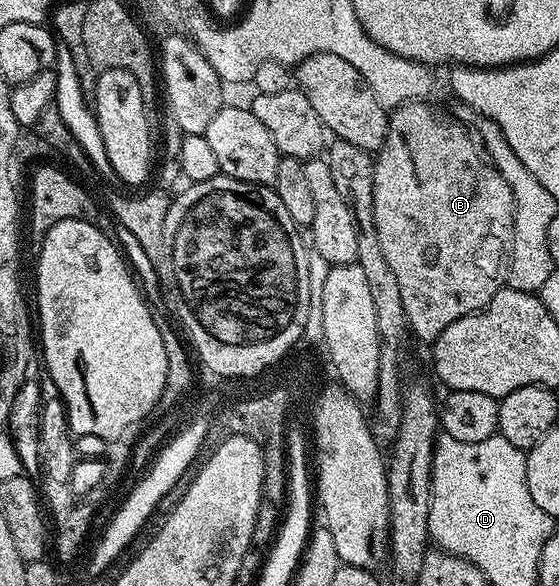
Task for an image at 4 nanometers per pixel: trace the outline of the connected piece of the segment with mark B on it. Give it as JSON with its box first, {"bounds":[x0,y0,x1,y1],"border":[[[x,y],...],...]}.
{"bounds":[373,100,515,343],"border":[[[428,100],[408,101],[389,113],[385,142],[377,150],[373,163],[375,231],[399,283],[410,334],[426,343],[437,341],[455,319],[484,309],[500,289],[506,288],[515,223],[513,192],[507,179],[487,163],[460,121],[444,117],[429,104]]]}

